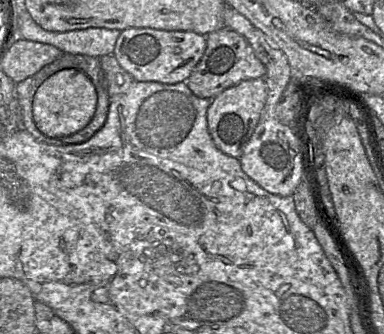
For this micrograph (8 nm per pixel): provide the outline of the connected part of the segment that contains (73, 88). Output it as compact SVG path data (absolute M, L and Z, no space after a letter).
M63 69L45 80L37 89L32 113L36 127L49 138L62 138L83 129L94 116L97 105L96 88L83 72Z

